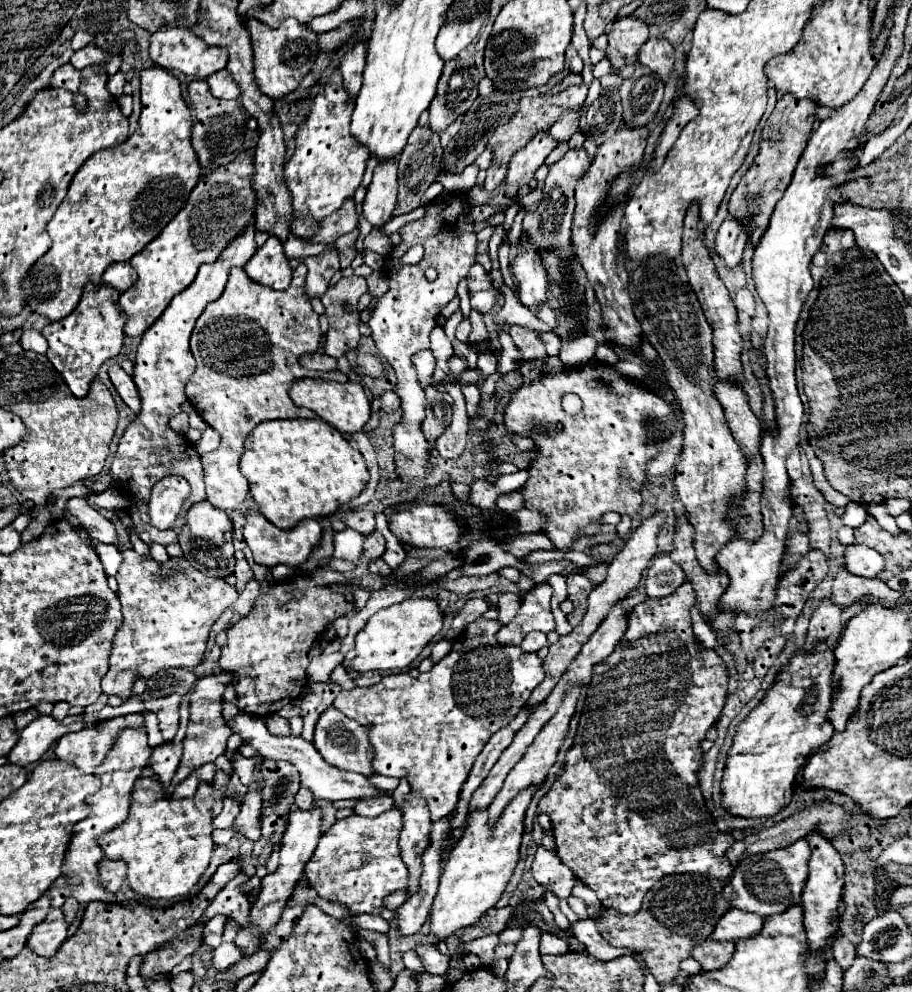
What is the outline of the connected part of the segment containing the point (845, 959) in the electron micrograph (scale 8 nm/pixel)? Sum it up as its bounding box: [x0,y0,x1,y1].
[832,937,856,971]

